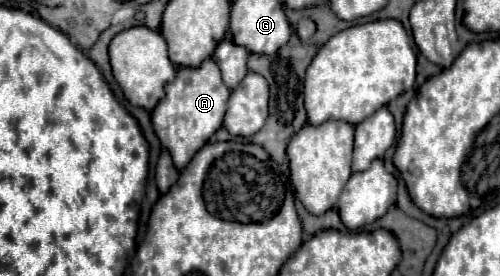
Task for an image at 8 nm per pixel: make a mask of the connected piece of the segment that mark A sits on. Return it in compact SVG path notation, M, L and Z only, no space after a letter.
M206 58L206 62L196 68L178 68L176 80L166 84L166 96L152 110L152 124L162 146L172 154L174 166L178 170L182 170L190 158L208 142L208 138L222 126L228 96L230 88L222 82L220 70L212 58Z

